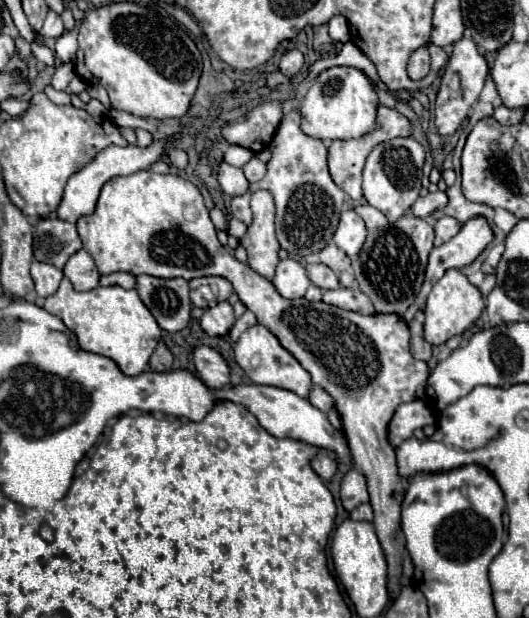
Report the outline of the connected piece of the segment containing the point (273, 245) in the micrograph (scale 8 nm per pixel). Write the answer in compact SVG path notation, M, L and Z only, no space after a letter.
M258 190L251 196L250 207L253 221L241 243L247 249L247 263L265 279L275 277L275 267L279 263L279 243L275 237L275 203L266 190Z

